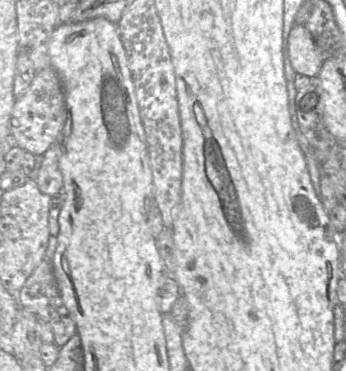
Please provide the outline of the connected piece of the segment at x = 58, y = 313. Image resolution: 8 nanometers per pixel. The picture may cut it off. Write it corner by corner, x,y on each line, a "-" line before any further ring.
42,260
18,291
19,305
50,324
56,345
62,347
77,334
76,323
62,300
49,260

